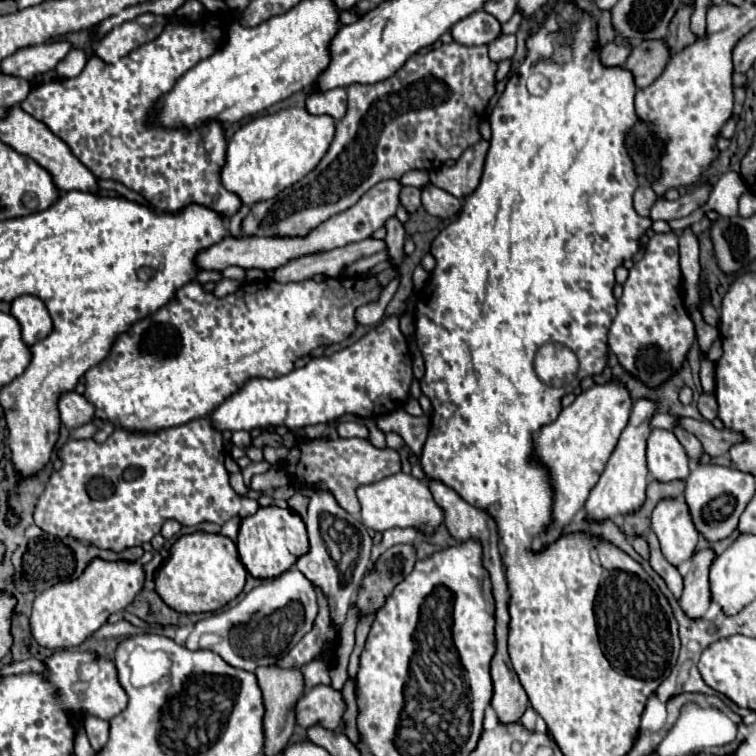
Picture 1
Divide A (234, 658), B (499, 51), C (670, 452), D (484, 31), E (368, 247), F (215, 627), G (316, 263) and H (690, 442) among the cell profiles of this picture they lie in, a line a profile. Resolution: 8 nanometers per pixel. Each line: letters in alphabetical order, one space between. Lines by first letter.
A F
B
C
D
E G
H

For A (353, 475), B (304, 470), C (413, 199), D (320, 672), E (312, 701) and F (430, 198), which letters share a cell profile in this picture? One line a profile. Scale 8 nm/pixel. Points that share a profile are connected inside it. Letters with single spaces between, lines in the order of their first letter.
A B
C
D
E
F

